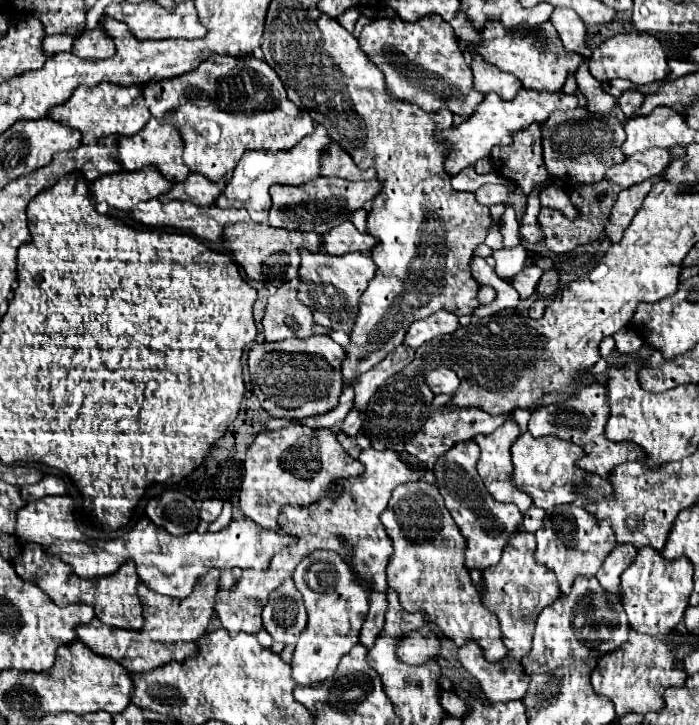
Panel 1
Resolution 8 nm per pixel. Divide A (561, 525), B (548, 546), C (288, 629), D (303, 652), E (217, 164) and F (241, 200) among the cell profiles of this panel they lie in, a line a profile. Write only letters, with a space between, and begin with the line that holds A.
A B
C
D
E
F

